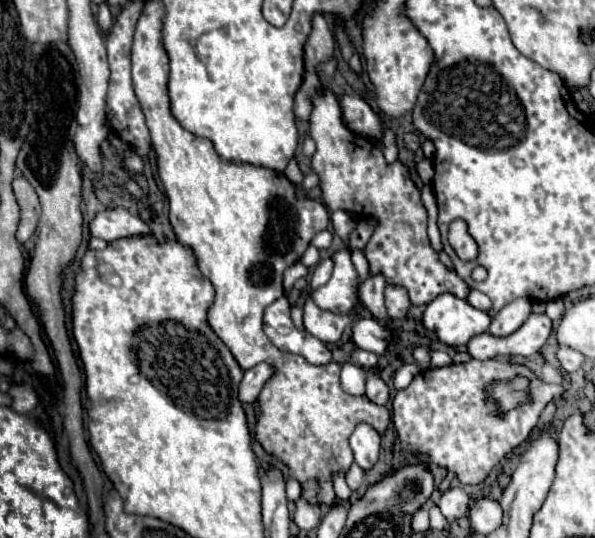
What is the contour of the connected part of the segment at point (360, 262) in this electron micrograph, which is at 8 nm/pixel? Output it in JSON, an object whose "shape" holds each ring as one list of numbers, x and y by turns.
{"shape":[[352,250,351,259,356,271,358,271,358,283,362,283,362,279,366,279,366,275,368,275,368,261,364,257,363,250]]}

